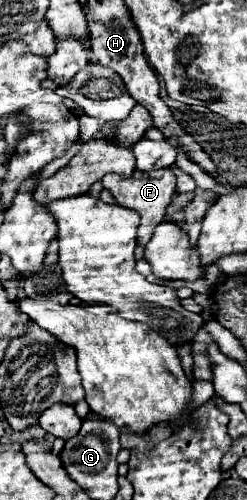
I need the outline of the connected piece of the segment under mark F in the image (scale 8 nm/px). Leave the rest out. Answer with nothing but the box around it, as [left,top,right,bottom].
[102,168,176,244]

